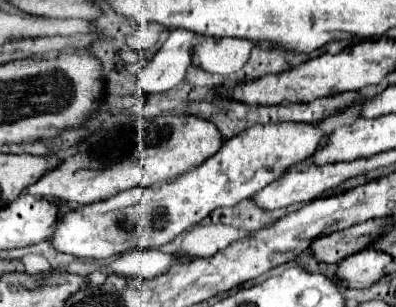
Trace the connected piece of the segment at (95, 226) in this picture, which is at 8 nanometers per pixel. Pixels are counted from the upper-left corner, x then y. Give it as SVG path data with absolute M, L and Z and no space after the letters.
M281 122L257 124L223 142L219 152L203 166L159 186L131 188L107 200L87 204L81 210L65 214L51 238L59 252L77 258L109 258L127 250L159 248L177 234L199 224L207 214L221 206L235 206L251 198L263 186L281 178L291 166L311 160L325 132L317 122Z

